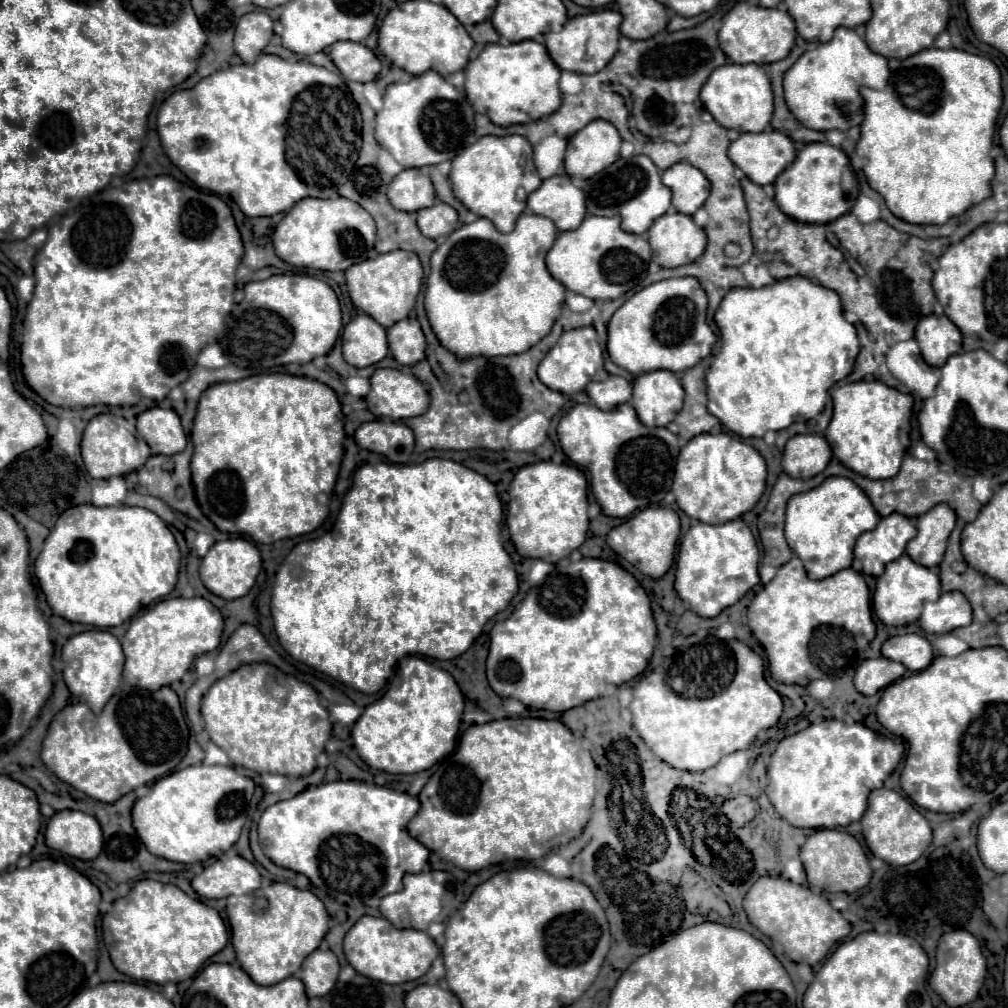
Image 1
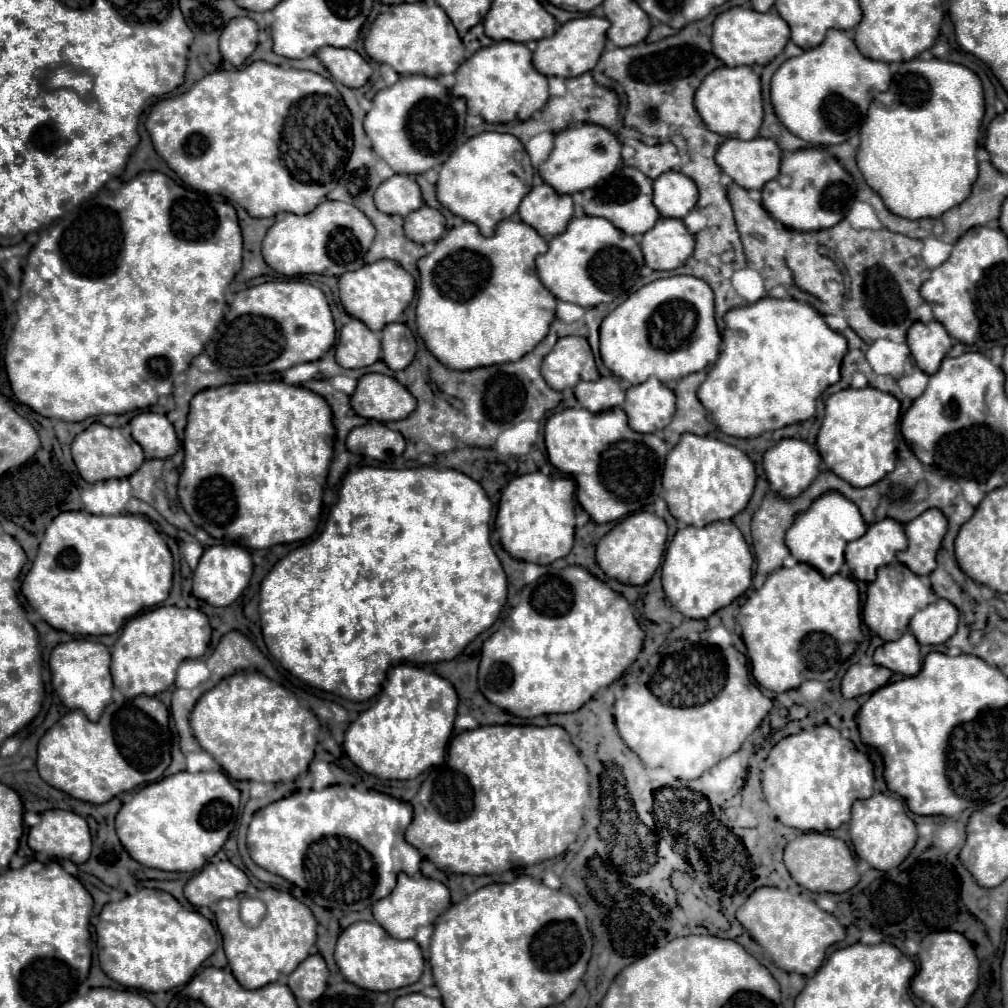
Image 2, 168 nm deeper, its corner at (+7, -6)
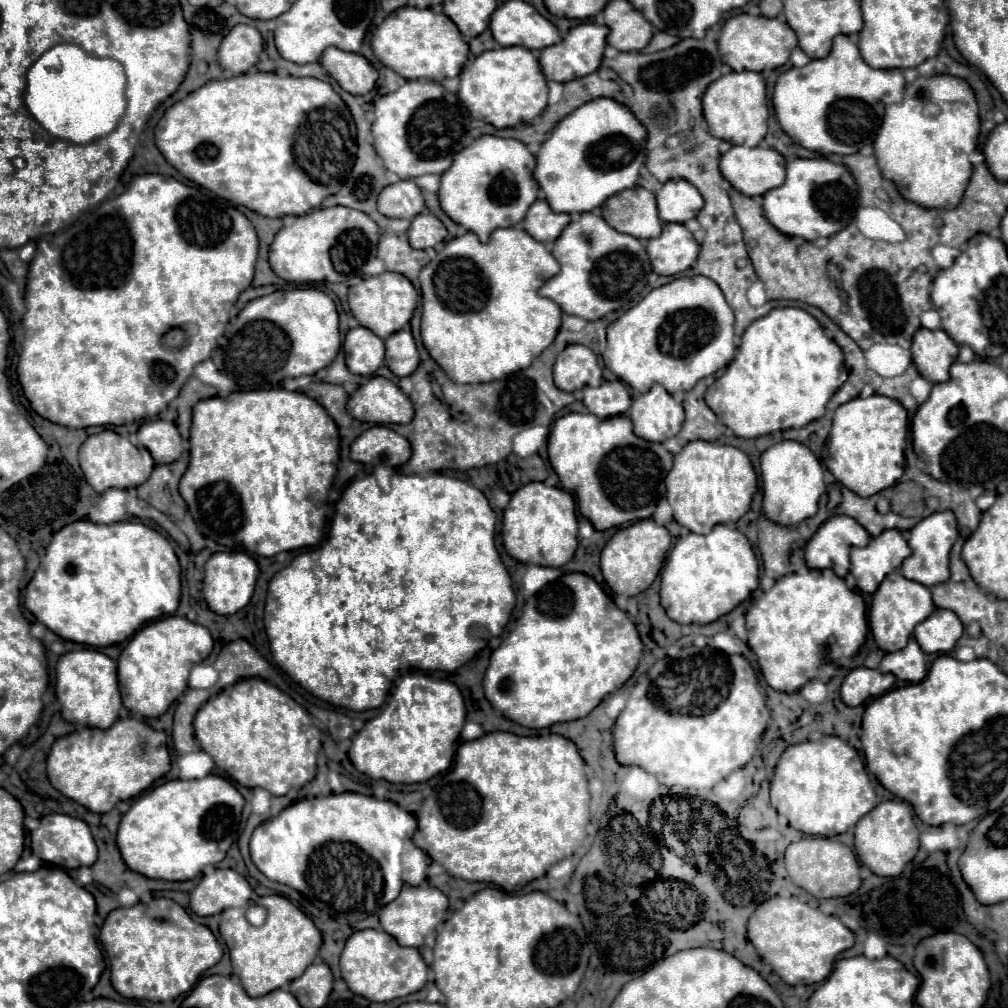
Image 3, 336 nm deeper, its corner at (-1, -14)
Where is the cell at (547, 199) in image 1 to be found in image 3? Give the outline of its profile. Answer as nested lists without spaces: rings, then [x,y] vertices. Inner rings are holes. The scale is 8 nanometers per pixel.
[[[536,200],[530,210],[526,212],[524,218],[524,230],[534,236],[534,240],[544,242],[544,244],[552,244],[562,228],[570,222],[568,214],[556,214],[550,210],[550,206],[546,204],[546,200]]]

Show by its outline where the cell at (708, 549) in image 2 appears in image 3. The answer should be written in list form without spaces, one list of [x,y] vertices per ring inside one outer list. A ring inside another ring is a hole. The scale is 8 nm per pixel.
[[[718,524],[710,534],[694,534],[680,538],[670,550],[660,572],[660,604],[666,614],[678,624],[710,624],[734,610],[758,588],[758,560],[748,538],[734,526]]]

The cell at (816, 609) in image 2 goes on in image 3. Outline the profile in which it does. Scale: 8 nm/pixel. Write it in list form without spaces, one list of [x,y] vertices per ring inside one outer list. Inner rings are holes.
[[[805,563],[796,571],[778,578],[776,584],[754,600],[746,612],[748,646],[758,656],[758,666],[766,682],[780,692],[796,692],[814,678],[828,682],[840,668],[840,660],[858,652],[868,632],[865,601],[860,594],[850,590],[842,578],[838,578],[832,570],[810,570]]]

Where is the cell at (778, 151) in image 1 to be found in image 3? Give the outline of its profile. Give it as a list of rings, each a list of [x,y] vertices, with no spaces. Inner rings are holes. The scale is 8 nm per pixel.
[[[732,146],[720,160],[720,172],[742,194],[746,194],[746,196],[762,196],[770,188],[782,186],[784,176],[786,176],[786,160],[784,160],[782,154],[778,154],[772,148],[764,148],[764,146],[756,146],[756,148]]]

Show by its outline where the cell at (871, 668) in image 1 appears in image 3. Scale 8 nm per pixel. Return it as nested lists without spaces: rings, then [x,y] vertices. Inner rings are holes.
[[[854,668],[846,674],[840,686],[840,698],[846,706],[860,706],[868,698],[876,698],[894,686],[894,674],[884,674],[870,668]]]

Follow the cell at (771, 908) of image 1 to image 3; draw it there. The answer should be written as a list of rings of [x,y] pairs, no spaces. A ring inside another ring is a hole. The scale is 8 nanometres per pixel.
[[[774,896],[760,904],[748,920],[748,940],[764,962],[790,986],[816,984],[828,978],[836,956],[854,946],[854,934],[836,918],[822,914],[796,898]]]

